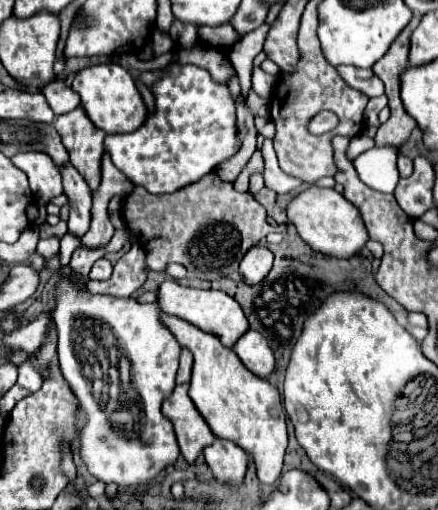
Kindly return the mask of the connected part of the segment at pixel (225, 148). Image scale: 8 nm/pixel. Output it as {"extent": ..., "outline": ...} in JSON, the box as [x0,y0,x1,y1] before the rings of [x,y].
{"extent":[105,65,239,195],"outline":[[[173,65],[161,81],[153,85],[157,111],[133,133],[107,135],[105,149],[113,165],[125,177],[145,187],[153,195],[173,193],[183,185],[199,181],[221,161],[239,149],[235,129],[235,103],[227,85],[217,85],[211,75],[197,65]]]}

